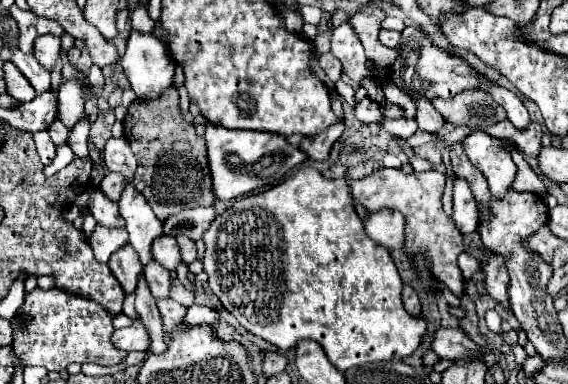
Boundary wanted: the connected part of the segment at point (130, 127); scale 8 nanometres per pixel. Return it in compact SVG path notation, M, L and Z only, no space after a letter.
M174 87L164 89L158 99L136 99L132 103L124 117L124 137L138 159L136 189L146 197L160 221L182 209L214 205L216 195L212 191L206 141L180 115L178 91Z

